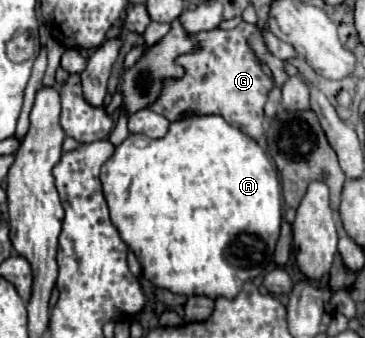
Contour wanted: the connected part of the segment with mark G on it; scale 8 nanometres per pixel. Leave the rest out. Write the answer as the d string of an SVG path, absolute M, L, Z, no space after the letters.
M240 22L232 30L208 30L198 34L188 34L188 38L198 46L190 54L182 54L176 58L176 64L184 68L182 78L166 78L162 84L160 96L150 104L156 114L166 116L170 122L180 118L186 110L196 114L218 114L232 126L240 128L254 140L260 140L264 130L264 104L268 92L272 90L272 78L262 70L262 60L254 54L248 40L252 34L262 32L262 40L270 54L282 60L298 58L298 52L292 44L276 38L264 24L248 24Z

